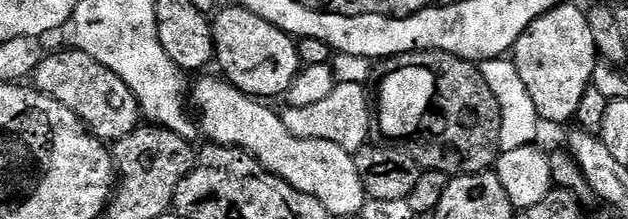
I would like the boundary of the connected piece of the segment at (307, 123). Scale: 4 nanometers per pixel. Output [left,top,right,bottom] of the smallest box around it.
[280,84,371,153]

